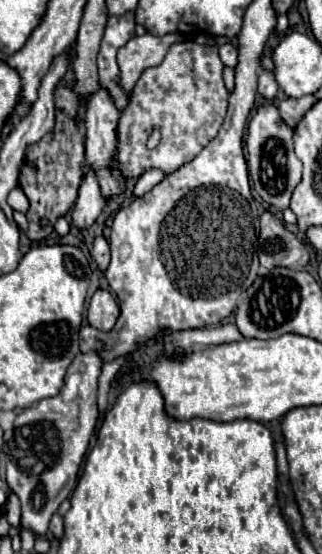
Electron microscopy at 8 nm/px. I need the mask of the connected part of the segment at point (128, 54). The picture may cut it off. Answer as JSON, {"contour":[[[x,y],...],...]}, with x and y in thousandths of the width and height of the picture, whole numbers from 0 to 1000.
{"contour":[[[450,60],[438,67],[407,67],[363,96],[363,114],[370,114],[370,153],[394,168],[419,157],[425,143],[457,121],[494,117],[525,92],[537,78],[568,74],[575,67],[562,60],[519,60],[506,67]]]}

